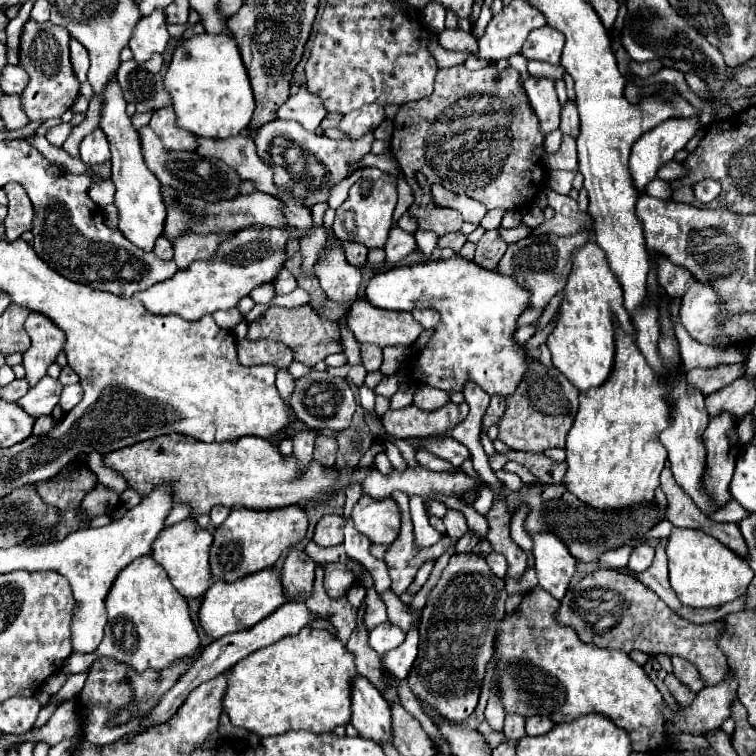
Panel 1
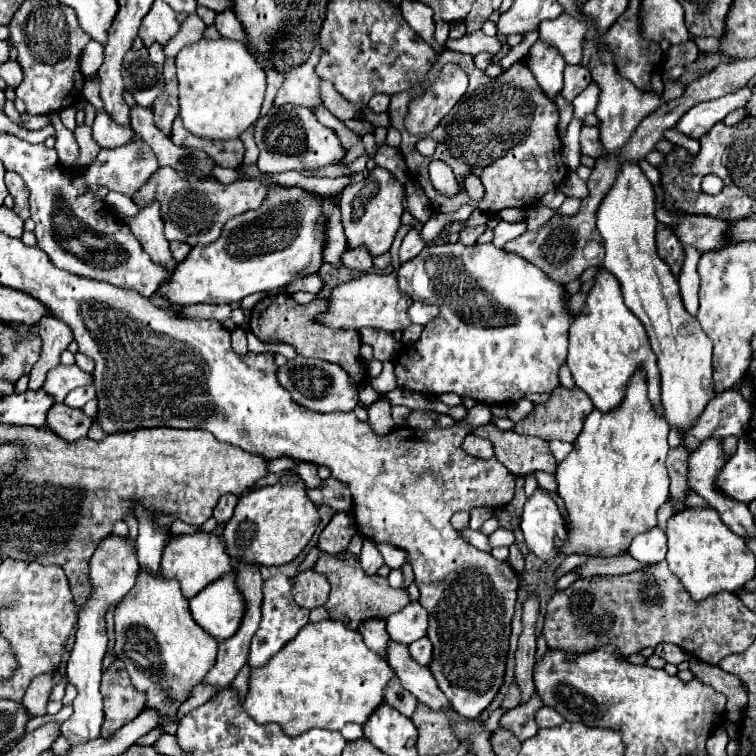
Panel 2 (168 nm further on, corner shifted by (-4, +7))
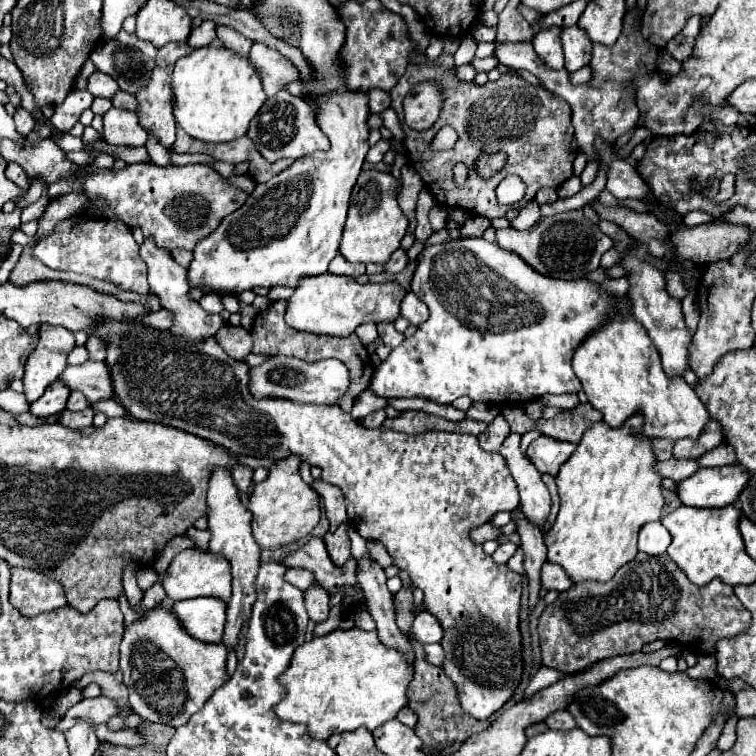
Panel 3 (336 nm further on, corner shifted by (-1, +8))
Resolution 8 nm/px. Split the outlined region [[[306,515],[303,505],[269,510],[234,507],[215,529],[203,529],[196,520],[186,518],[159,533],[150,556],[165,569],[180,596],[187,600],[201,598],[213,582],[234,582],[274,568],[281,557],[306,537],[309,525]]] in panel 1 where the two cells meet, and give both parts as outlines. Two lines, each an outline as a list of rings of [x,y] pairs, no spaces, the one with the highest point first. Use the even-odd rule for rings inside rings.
[[[290,505],[276,509],[231,508],[228,518],[212,529],[210,549],[211,581],[234,582],[252,576],[274,564],[306,537],[309,519],[303,505]]]
[[[186,518],[159,533],[152,543],[150,556],[165,569],[180,596],[187,600],[201,598],[213,584],[210,567],[212,542],[212,529],[203,529],[196,520]]]

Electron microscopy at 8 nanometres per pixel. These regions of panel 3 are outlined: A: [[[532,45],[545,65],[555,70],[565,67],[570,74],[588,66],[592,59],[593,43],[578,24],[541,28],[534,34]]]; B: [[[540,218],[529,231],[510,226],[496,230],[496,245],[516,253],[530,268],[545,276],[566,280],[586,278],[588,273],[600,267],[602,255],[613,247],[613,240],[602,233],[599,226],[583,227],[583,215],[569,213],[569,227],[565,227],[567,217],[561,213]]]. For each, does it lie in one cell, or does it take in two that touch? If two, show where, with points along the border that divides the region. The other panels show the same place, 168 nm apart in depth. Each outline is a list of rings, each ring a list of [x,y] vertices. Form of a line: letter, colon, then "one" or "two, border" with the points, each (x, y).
A: two, border (562, 28), (560, 41), (565, 66)
B: one

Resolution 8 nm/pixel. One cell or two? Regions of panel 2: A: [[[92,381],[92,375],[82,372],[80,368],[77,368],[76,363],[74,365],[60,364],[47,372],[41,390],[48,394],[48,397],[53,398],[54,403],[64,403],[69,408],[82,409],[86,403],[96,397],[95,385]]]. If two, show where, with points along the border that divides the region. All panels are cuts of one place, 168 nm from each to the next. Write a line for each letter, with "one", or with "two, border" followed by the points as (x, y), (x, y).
A: two, border (91, 382), (74, 387), (65, 396), (64, 402)

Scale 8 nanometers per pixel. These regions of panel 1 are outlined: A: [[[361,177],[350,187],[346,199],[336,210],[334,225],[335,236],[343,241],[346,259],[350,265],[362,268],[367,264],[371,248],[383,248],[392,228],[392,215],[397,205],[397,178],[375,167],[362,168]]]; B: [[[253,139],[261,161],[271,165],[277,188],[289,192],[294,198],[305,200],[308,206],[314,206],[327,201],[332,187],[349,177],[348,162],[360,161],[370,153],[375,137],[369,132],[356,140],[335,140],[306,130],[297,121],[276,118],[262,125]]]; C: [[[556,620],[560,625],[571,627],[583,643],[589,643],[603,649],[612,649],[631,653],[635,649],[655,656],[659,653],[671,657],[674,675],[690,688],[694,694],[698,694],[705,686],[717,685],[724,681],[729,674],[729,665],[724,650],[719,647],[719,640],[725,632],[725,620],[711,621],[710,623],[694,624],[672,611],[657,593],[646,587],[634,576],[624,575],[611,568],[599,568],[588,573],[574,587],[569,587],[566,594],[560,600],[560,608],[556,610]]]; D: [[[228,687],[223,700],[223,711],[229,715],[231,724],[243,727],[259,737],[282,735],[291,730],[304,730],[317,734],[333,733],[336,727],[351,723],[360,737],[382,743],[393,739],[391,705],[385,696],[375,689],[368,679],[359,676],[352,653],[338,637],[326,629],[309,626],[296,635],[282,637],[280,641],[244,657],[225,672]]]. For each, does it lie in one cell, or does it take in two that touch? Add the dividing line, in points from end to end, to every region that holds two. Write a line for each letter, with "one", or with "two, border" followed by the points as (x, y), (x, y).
A: two, border (343, 242), (359, 242), (368, 249)
B: one
C: two, border (671, 657), (676, 655), (688, 660), (697, 669), (705, 685)
D: two, border (358, 676), (351, 684), (351, 722)

